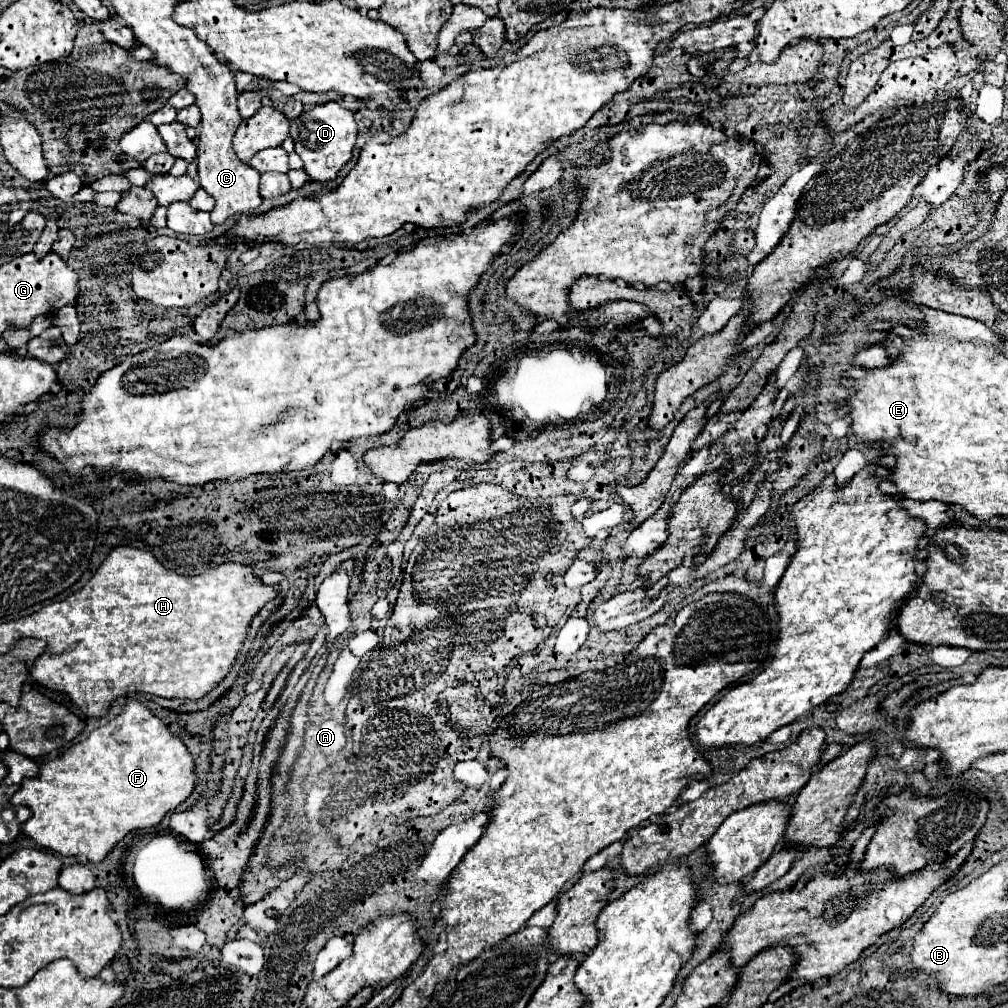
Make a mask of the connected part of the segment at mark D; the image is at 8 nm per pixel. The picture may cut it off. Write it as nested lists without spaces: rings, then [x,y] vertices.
[[[325,102],[313,106],[291,122],[291,138],[295,142],[295,152],[305,162],[305,172],[309,178],[327,182],[333,180],[341,166],[351,158],[357,138],[357,122],[353,112],[345,110],[339,102]]]

